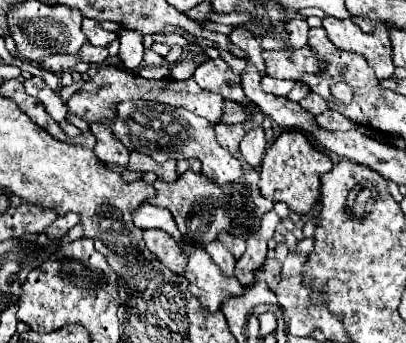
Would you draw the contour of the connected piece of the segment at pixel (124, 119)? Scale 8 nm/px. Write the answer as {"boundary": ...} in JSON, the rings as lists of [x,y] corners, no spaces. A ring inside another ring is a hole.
{"boundary":[[[119,102],[115,104],[115,122],[111,122],[113,136],[123,142],[123,146],[131,152],[141,152],[151,156],[157,162],[165,162],[169,158],[197,158],[203,164],[203,174],[209,176],[217,184],[225,182],[241,182],[243,170],[241,160],[229,154],[217,140],[213,132],[213,124],[205,118],[195,116],[185,108],[177,108],[171,104],[159,102]]]}

